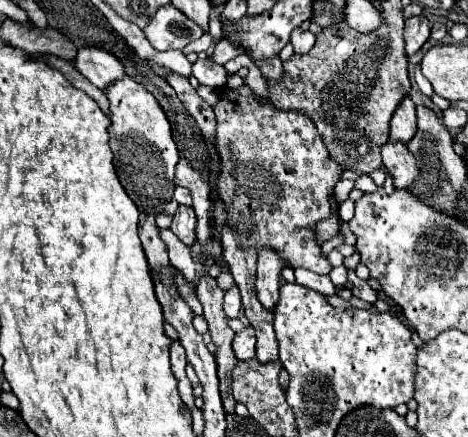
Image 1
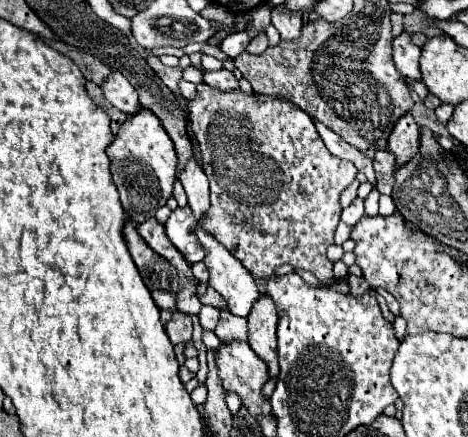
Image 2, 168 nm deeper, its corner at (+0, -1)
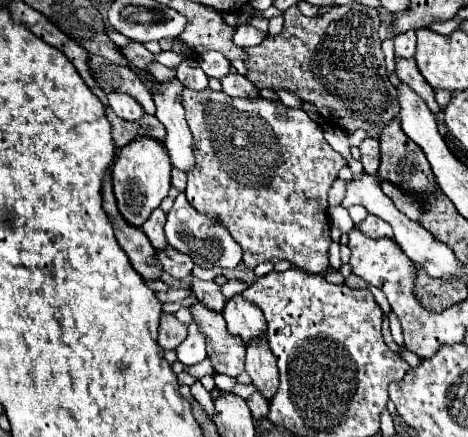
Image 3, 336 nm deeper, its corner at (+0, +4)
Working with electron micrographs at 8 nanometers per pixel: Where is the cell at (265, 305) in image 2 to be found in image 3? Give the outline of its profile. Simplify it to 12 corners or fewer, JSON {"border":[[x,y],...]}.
{"border":[[267,340],[247,348],[245,372],[267,400],[279,386]]}

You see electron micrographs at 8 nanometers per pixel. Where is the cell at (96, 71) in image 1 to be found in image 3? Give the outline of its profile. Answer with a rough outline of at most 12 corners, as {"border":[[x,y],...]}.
{"border":[[121,92],[109,94],[109,106],[123,120],[139,120],[141,106]]}

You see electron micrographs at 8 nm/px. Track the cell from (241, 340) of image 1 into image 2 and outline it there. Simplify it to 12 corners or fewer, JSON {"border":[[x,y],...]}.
{"border":[[225,307],[215,335],[231,343],[247,341],[247,319],[235,317]]}

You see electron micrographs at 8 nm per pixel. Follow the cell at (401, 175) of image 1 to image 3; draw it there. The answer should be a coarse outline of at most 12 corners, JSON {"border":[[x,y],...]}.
{"border":[[365,138],[359,144],[365,172],[375,176],[379,168],[379,142]]}

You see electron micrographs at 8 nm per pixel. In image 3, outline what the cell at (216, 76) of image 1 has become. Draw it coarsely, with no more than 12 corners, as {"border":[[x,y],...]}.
{"border":[[227,74],[223,92],[259,98],[259,90],[239,74]]}

